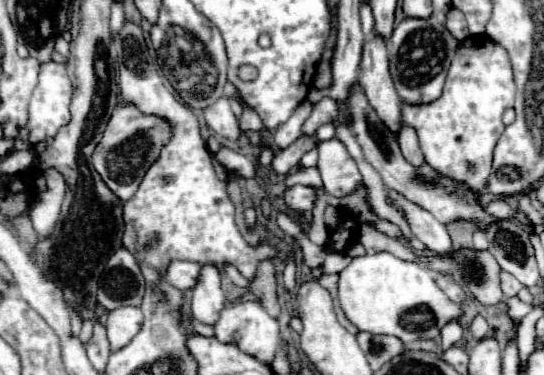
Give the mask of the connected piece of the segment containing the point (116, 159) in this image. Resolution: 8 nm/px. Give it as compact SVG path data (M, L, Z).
M119 103L119 107L109 119L101 143L93 153L91 163L99 171L103 181L109 185L109 189L119 199L127 201L135 195L141 179L145 177L145 171L157 161L161 147L169 143L171 135L173 123L169 123L169 119L161 119L159 115L145 115L139 107L133 107L133 103Z

